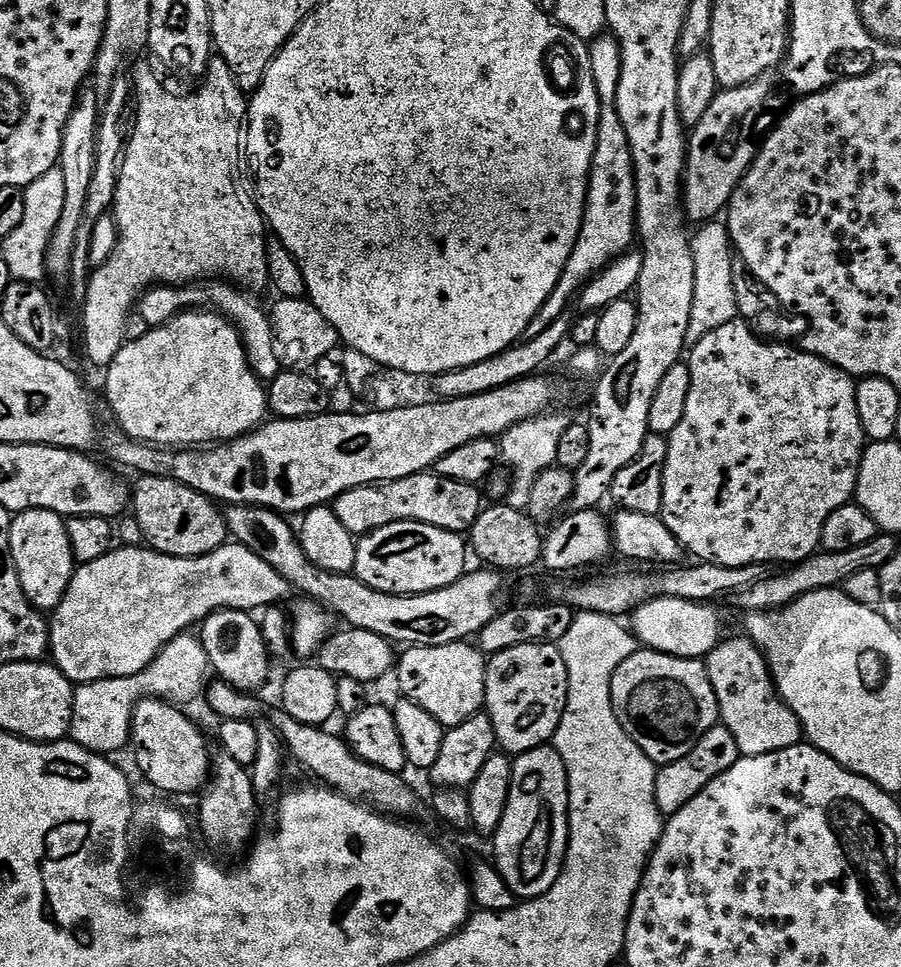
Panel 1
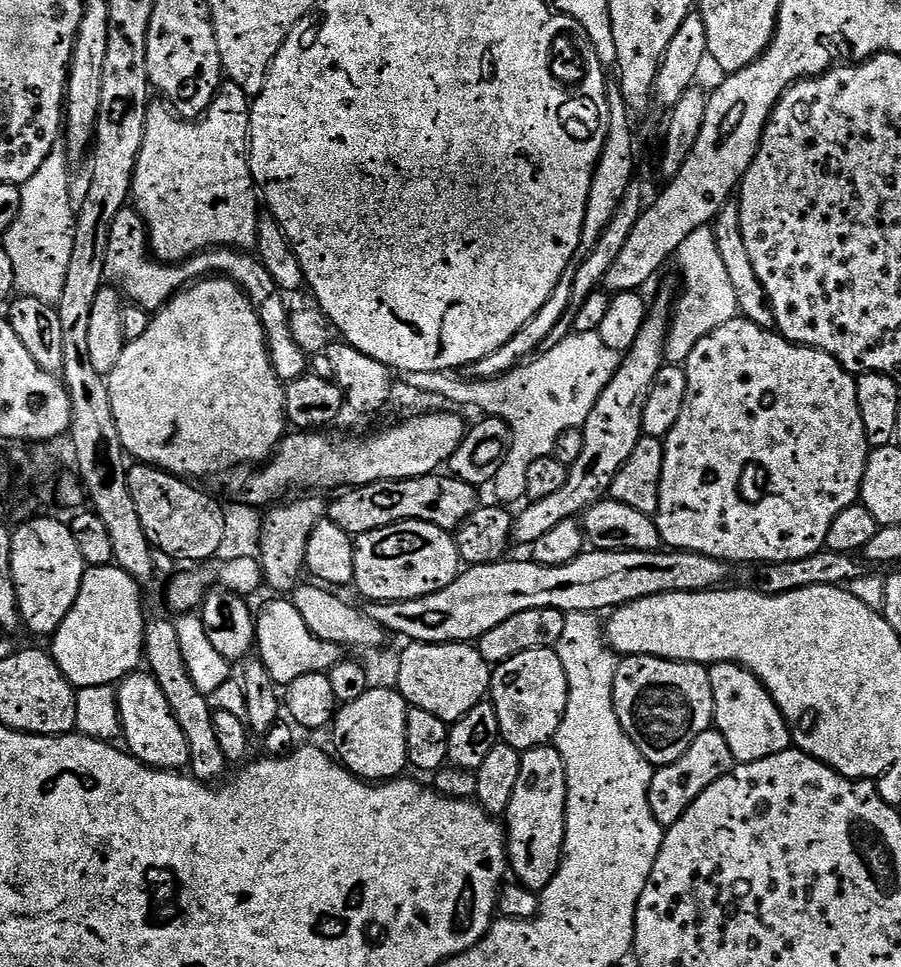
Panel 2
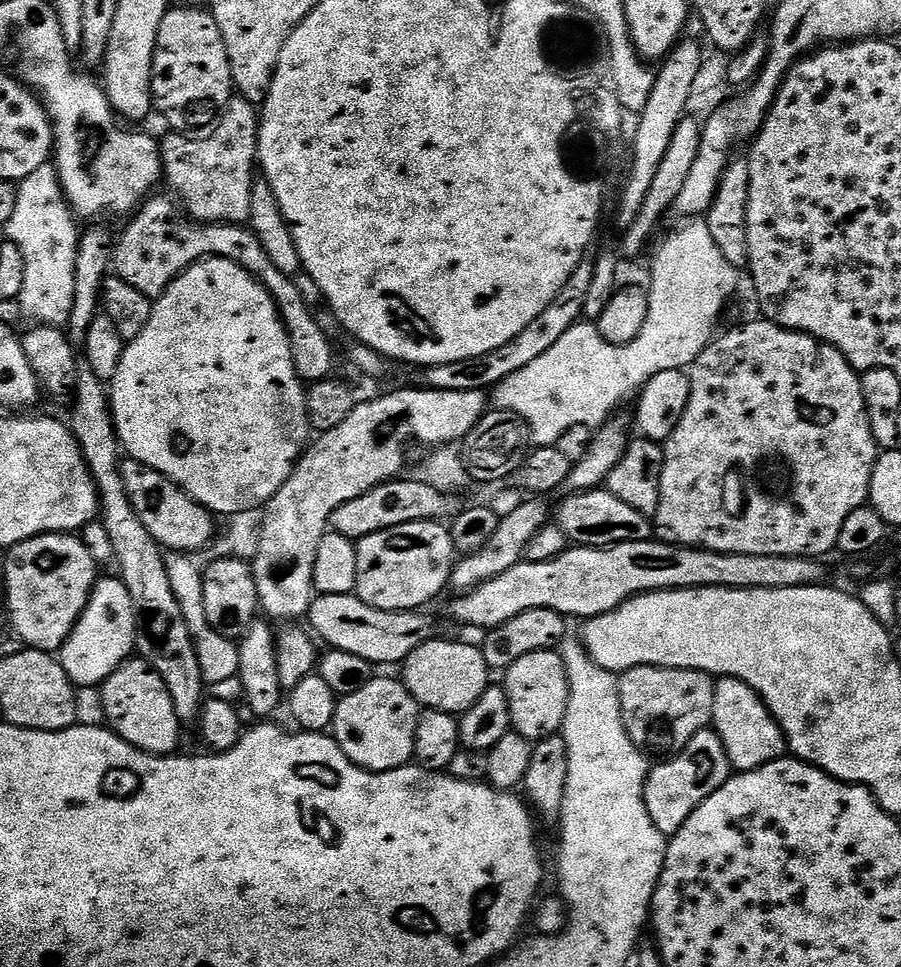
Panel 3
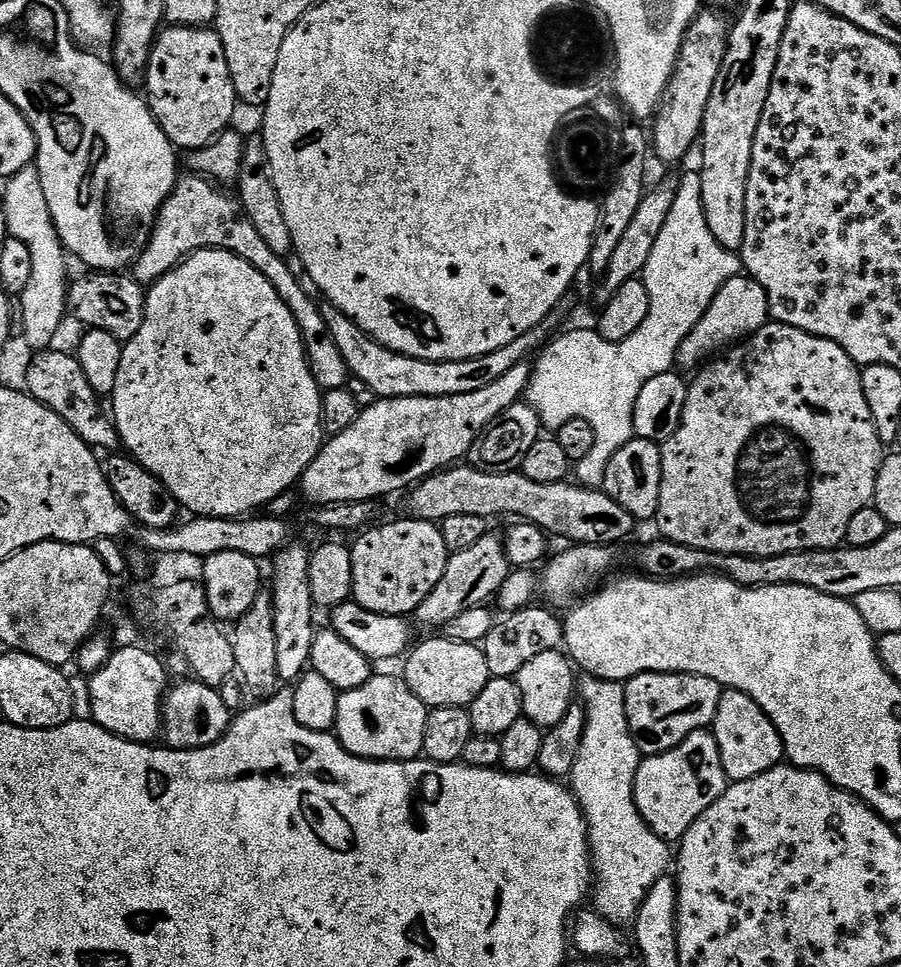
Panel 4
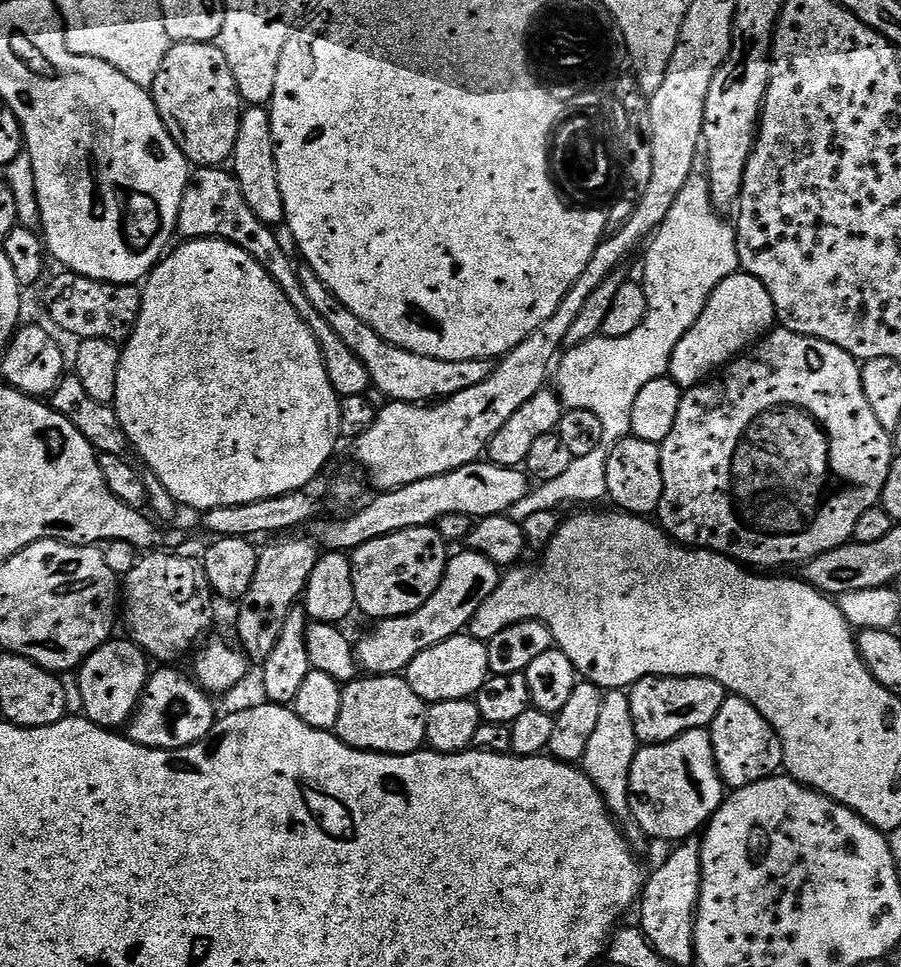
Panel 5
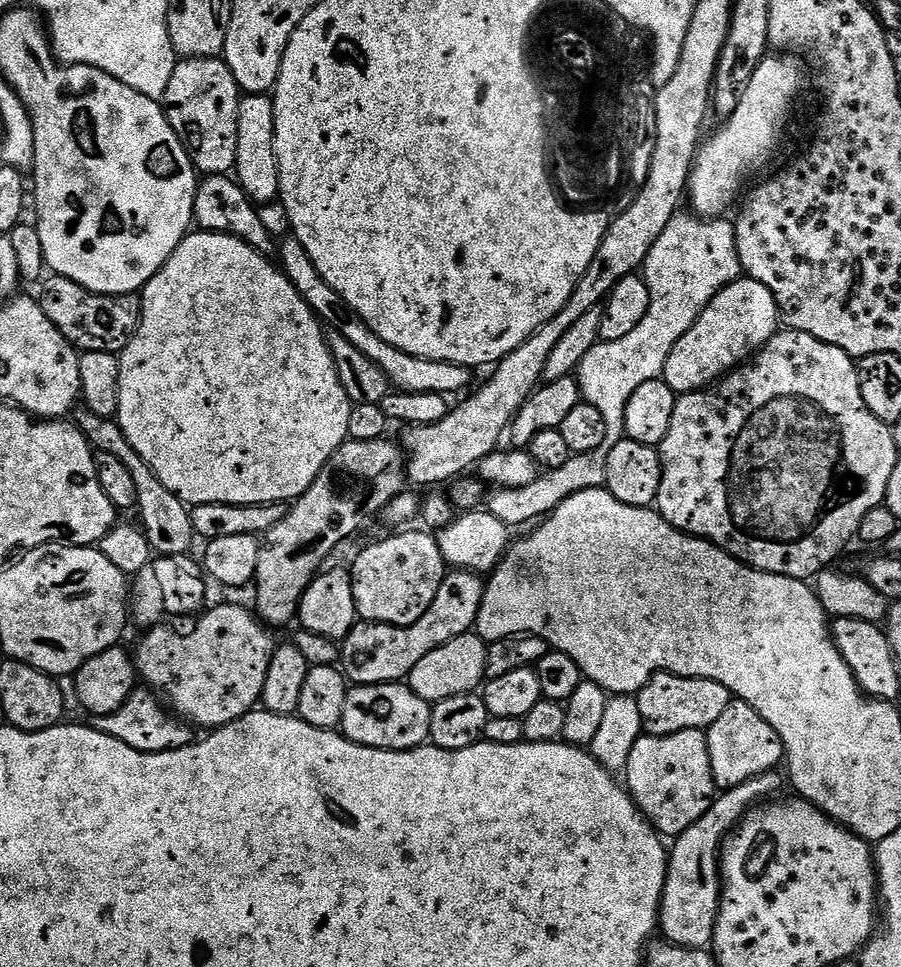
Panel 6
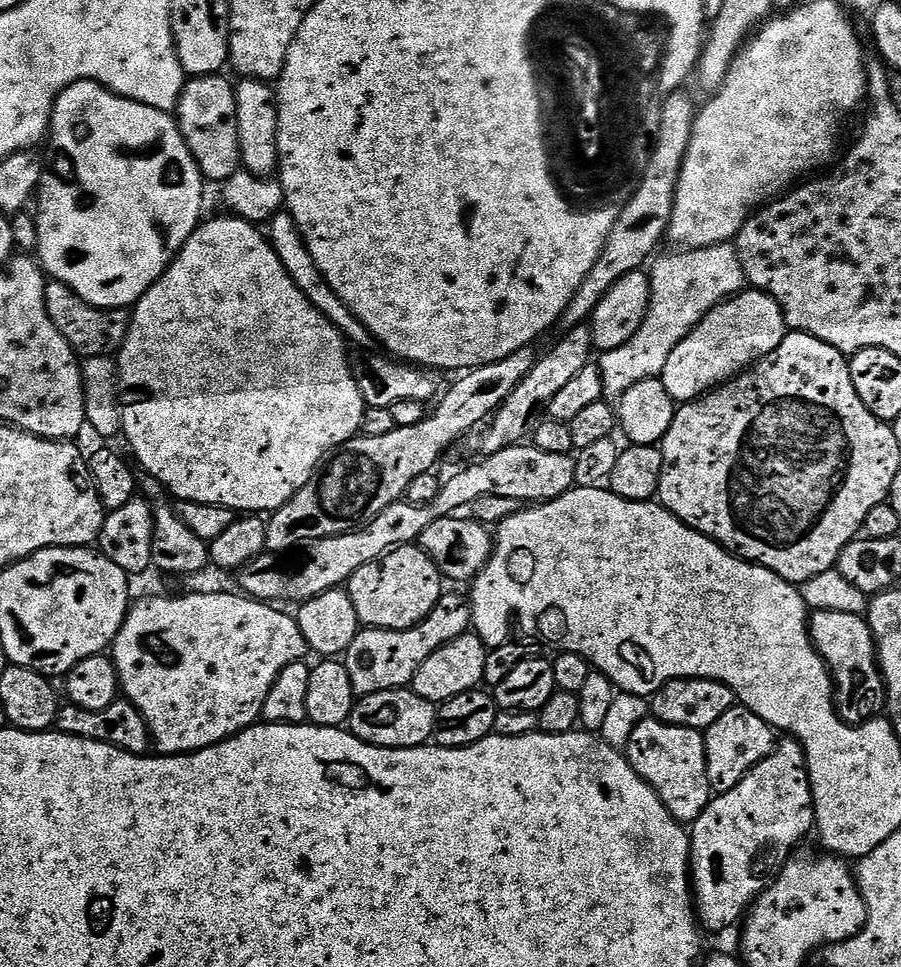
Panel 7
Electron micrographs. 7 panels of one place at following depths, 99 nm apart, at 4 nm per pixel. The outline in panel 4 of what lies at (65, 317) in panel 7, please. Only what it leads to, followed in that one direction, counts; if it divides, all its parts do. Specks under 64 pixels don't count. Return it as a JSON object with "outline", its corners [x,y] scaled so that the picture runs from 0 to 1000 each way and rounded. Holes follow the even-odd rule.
{"outline":[[[98,279],[79,291],[75,295],[75,323],[93,335],[94,340],[108,339],[118,341],[118,345],[127,345],[135,354],[141,354],[153,345],[158,333],[162,329],[162,312],[164,304],[161,295],[153,293],[142,283],[131,281],[109,281]]]}

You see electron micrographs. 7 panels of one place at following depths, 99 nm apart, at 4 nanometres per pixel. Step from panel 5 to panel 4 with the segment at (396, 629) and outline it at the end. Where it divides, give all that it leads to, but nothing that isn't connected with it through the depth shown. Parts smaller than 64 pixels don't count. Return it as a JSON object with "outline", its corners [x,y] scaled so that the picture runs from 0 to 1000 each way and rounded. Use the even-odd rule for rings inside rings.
{"outline":[[[543,552],[531,556],[526,565],[518,569],[508,569],[498,574],[495,581],[495,589],[491,594],[491,599],[482,610],[462,629],[459,641],[466,645],[472,645],[475,649],[492,650],[494,645],[498,645],[508,635],[513,635],[523,629],[531,629],[543,624],[542,619],[549,617],[554,613],[557,602],[562,602],[566,584],[562,577],[558,557],[554,553]]]}

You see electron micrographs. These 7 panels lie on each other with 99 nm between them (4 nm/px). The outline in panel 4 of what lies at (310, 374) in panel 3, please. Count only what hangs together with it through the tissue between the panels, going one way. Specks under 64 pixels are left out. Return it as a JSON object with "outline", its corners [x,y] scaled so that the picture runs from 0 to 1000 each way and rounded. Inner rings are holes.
{"outline":[[[221,180],[201,181],[195,187],[193,196],[186,202],[182,216],[173,229],[162,255],[156,260],[149,274],[150,290],[161,296],[168,296],[189,279],[199,275],[206,265],[222,261],[226,256],[245,256],[259,261],[264,267],[277,271],[282,279],[286,279],[309,300],[309,308],[322,316],[322,325],[326,325],[326,333],[331,333],[331,341],[337,351],[342,373],[346,380],[349,391],[360,405],[375,403],[387,396],[388,386],[384,374],[380,374],[380,366],[375,366],[375,358],[371,358],[371,349],[362,333],[357,333],[355,314],[342,307],[335,290],[322,283],[316,266],[304,263],[300,254],[286,242],[282,230],[273,225],[273,217],[265,206],[257,203],[256,198],[238,192],[236,187]]]}

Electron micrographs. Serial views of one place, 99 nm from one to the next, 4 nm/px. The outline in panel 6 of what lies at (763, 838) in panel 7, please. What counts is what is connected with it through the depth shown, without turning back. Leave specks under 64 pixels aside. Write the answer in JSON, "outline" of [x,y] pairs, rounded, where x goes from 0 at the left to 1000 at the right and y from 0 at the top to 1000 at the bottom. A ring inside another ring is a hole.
{"outline":[[[859,797],[846,800],[824,813],[800,818],[791,827],[788,838],[784,838],[784,842],[779,842],[770,854],[745,870],[730,957],[738,973],[759,980],[785,981],[789,977],[799,940],[799,878],[817,853],[825,848],[827,840],[860,824],[869,811],[871,814],[871,804],[865,797]]]}

